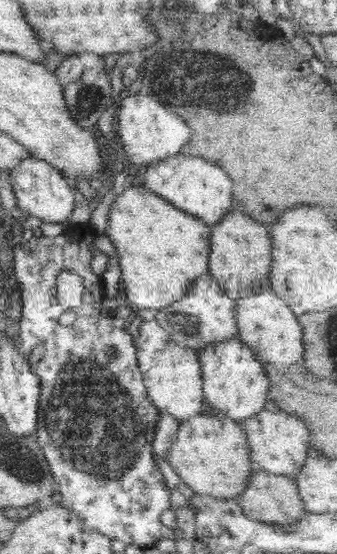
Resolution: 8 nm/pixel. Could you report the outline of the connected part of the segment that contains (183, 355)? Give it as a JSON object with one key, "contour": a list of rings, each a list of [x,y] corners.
{"contour":[[[157,318],[143,321],[140,336],[135,340],[135,344],[138,350],[138,366],[153,405],[160,412],[166,412],[178,421],[201,415],[206,397],[203,385],[204,371],[197,352],[173,342],[169,332],[160,326]]]}

